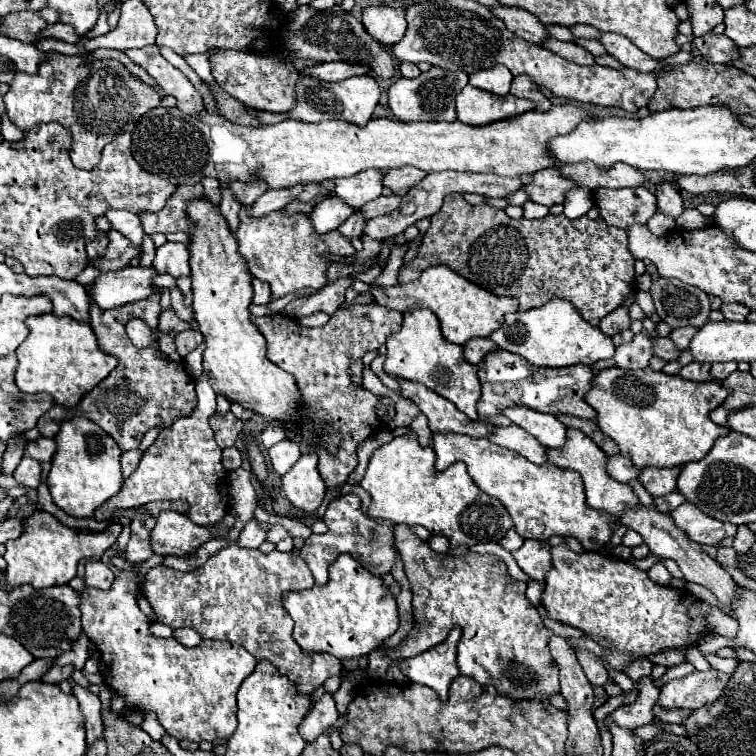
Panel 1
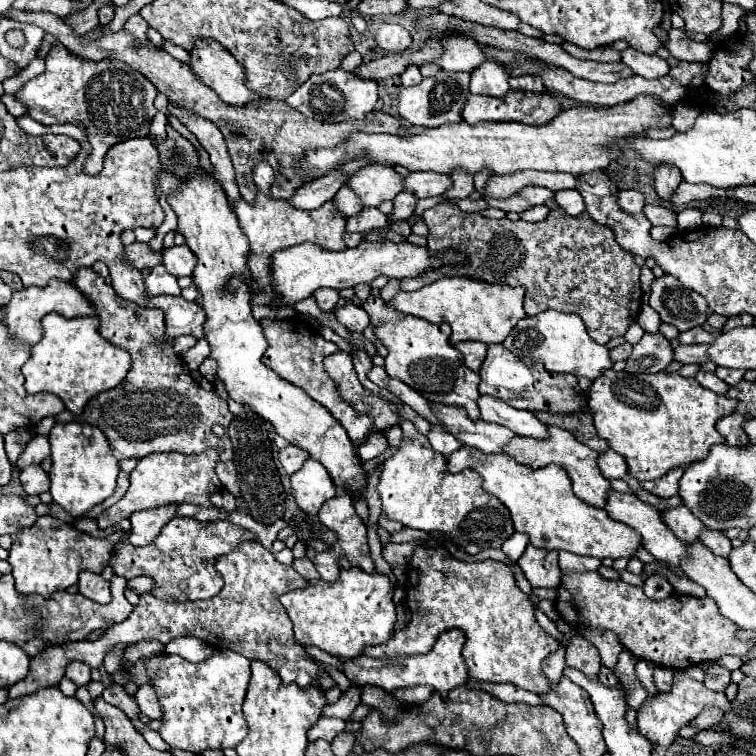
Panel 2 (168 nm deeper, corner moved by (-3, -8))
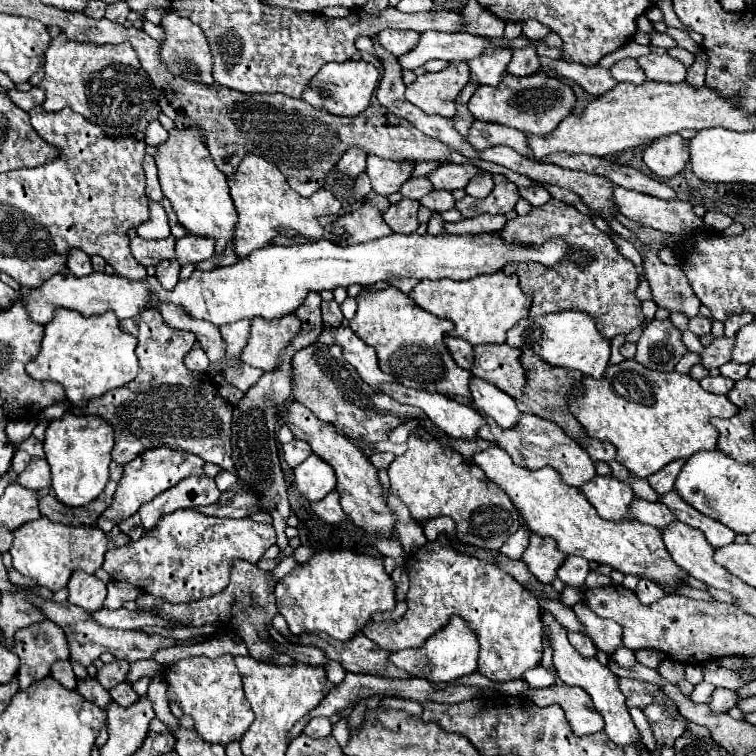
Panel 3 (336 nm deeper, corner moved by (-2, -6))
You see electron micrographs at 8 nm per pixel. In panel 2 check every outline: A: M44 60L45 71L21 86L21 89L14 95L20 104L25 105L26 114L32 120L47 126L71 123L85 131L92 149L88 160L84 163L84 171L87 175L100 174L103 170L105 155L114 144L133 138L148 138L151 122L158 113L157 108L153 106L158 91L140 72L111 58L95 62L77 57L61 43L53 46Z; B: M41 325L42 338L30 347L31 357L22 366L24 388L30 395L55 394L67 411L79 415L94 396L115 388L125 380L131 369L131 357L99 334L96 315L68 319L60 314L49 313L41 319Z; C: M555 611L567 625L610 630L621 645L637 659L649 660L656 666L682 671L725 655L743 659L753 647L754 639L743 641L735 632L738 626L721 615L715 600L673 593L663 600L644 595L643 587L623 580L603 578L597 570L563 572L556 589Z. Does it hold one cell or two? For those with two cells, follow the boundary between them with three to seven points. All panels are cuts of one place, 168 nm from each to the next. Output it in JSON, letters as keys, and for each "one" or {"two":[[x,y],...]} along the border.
{"A":"one","B":"one","C":"one"}

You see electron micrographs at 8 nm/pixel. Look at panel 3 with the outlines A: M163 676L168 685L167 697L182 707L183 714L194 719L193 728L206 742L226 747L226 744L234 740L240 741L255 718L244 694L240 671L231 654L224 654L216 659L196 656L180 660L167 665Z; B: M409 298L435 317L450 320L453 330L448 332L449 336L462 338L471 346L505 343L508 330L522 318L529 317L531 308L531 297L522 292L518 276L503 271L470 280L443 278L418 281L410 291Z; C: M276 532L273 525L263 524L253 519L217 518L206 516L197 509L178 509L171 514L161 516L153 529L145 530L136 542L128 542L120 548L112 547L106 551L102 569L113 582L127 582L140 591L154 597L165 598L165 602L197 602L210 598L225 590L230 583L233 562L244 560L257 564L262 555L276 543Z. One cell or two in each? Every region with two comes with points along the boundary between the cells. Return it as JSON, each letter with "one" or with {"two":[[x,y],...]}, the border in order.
{"A":"one","B":"one","C":"one"}

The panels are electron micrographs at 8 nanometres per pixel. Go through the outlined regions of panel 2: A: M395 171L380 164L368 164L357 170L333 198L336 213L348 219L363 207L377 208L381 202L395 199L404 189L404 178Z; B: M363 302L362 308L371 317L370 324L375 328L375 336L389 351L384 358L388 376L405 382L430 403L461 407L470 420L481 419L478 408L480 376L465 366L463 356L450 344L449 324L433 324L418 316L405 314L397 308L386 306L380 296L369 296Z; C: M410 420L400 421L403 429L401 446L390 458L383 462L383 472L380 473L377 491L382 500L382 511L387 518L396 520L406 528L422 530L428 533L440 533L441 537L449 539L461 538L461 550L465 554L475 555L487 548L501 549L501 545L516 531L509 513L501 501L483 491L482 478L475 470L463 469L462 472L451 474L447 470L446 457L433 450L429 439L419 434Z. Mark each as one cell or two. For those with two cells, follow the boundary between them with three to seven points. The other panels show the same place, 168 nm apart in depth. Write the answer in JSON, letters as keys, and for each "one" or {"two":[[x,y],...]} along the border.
{"A":{"two":[[346,182],[360,199],[363,206]]},"B":"one","C":"one"}

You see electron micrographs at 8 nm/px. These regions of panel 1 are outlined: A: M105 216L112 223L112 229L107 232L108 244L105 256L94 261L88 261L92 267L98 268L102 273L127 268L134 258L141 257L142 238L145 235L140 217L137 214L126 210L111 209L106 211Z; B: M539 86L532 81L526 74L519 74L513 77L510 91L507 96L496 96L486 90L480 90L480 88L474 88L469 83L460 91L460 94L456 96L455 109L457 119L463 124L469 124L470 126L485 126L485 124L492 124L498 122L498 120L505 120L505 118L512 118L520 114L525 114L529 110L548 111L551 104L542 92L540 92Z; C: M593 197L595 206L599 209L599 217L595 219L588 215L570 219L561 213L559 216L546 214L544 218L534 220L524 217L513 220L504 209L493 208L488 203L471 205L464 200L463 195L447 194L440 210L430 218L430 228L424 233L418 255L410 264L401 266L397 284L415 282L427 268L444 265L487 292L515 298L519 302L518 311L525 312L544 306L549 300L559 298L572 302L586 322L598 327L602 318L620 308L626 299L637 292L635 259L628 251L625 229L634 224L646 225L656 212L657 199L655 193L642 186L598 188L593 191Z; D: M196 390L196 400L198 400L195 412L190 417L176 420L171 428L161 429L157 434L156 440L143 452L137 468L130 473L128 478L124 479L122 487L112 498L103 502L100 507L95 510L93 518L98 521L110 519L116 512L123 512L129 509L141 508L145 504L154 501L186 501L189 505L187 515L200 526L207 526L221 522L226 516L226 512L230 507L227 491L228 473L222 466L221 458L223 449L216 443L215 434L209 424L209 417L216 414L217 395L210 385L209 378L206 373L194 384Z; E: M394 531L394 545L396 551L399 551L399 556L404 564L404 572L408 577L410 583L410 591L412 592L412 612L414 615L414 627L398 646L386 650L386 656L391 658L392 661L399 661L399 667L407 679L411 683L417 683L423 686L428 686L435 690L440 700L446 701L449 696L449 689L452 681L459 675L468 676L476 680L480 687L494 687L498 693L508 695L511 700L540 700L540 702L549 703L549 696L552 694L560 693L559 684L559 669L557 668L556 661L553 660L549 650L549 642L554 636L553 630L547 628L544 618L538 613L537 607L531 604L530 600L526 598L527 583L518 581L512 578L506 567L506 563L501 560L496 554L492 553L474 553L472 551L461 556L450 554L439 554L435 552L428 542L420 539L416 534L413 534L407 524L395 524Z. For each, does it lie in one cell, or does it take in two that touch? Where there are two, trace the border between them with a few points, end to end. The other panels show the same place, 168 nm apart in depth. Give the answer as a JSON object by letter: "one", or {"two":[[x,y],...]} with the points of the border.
{"A":{"two":[[112,229],[122,233],[140,248]]},"B":{"two":[[509,93],[517,97],[529,99],[536,108]]},"C":{"two":[[599,217],[609,225],[624,229]]},"D":"one","E":{"two":[[399,661],[432,647],[456,625],[461,635],[456,644],[455,663],[461,674]]}}

